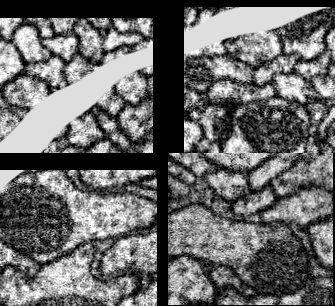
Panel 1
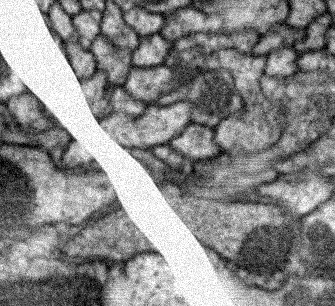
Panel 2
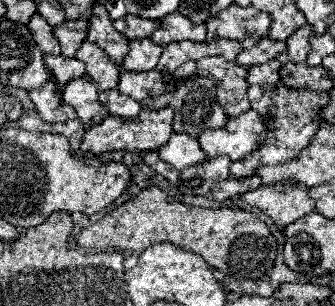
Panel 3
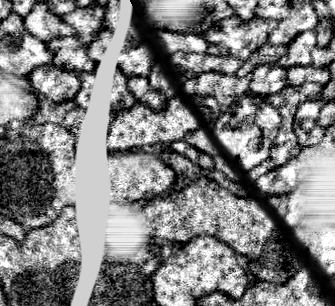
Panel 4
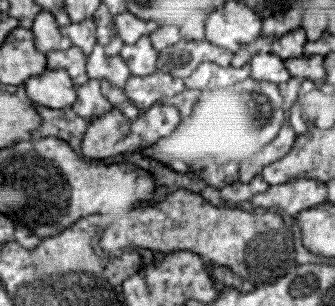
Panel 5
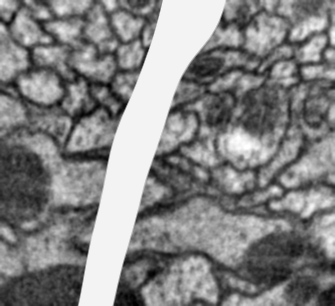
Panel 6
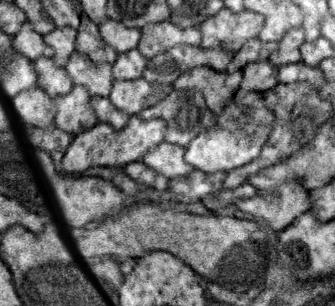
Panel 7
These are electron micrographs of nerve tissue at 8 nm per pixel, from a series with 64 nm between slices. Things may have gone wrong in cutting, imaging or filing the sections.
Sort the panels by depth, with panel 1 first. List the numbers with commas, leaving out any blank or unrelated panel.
1, 5, 6, 4, 7, 2, 3

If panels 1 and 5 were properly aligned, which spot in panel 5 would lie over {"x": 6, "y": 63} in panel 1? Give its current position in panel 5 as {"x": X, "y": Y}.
{"x": 27, "y": 54}

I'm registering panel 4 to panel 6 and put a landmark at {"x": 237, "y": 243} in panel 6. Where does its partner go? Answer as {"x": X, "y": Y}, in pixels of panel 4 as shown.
{"x": 256, "y": 230}

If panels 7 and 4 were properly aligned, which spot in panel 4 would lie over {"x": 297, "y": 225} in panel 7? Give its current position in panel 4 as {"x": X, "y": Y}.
{"x": 302, "y": 229}

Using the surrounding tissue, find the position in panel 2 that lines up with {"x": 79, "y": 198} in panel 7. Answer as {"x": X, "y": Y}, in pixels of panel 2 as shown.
{"x": 80, "y": 194}

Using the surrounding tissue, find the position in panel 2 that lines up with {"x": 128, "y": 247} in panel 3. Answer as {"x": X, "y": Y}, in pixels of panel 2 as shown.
{"x": 110, "y": 257}

